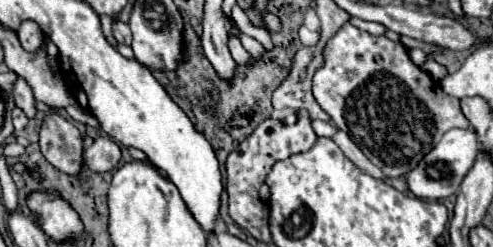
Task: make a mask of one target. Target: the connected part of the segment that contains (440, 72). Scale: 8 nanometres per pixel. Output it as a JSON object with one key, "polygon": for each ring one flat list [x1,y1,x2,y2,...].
{"polygon":[[427,59,427,61,421,65,421,69,427,71,435,81,441,81,441,79,447,75,447,69,445,69,441,63,433,61,433,59]]}

